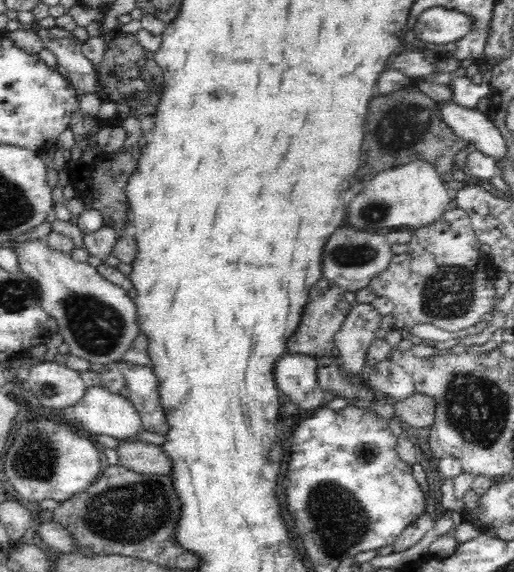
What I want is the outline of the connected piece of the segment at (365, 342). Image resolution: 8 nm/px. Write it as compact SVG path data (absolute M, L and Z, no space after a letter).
M371 303L355 305L341 329L335 333L335 345L339 349L339 357L343 359L343 371L351 381L361 383L361 369L367 363L367 353L371 343L377 339L375 331L381 325L383 315Z

